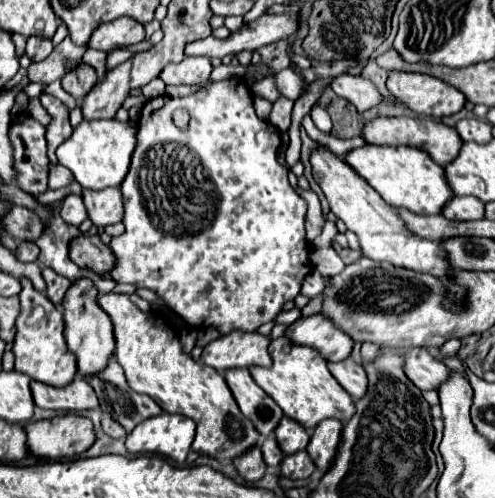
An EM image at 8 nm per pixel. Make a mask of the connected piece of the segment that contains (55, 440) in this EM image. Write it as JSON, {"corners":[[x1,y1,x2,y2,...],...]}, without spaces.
{"corners":[[74,413,26,425,28,447,36,457,62,459,90,449,96,441,92,421]]}

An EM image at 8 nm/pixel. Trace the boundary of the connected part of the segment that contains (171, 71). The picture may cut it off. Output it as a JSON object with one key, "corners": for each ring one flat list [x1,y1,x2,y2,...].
{"corners":[[184,57,176,65,164,67,160,73,160,79,166,85,194,85,194,83,206,83,212,73,210,59,188,59]]}

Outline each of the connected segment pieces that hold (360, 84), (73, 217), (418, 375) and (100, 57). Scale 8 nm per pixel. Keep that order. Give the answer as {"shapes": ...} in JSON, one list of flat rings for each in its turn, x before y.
{"shapes":[[[350,73,338,75,332,79,330,87,334,89,336,95,354,103,358,107,358,111,372,109,382,101,378,89,368,79,364,79,362,75,350,75]],[[68,195,60,207,60,217,66,221,66,223,72,223,72,225,80,225,88,215,86,215,86,207,82,203,82,197,80,195]],[[422,347,404,353,404,373,418,389,436,389,448,377,448,371,444,363,436,361]],[[88,48,82,57,82,61,92,65,96,69,98,78,102,81,106,73,107,53,104,51]]]}

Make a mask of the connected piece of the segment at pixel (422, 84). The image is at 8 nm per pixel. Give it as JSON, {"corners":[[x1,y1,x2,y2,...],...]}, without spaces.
{"corners":[[392,71,388,91,408,109,434,119,454,115,466,105,466,97,456,87,422,73]]}

